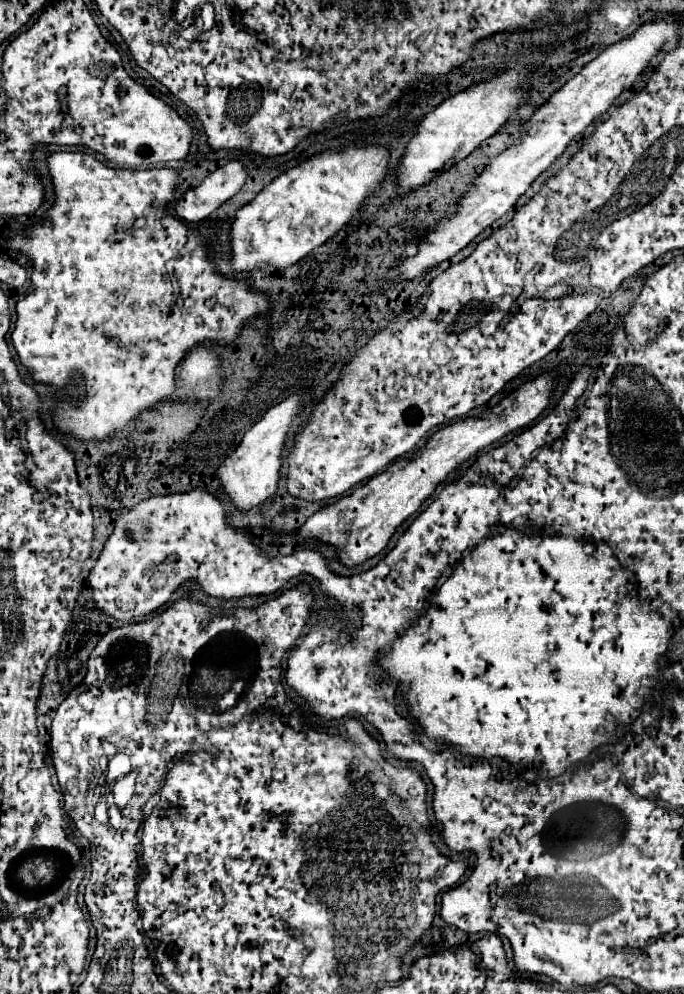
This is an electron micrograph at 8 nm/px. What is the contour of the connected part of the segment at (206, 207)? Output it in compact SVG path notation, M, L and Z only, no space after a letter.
M231 159L210 173L202 183L186 191L175 201L175 213L187 223L207 219L223 201L231 199L248 178L248 168L240 159Z

